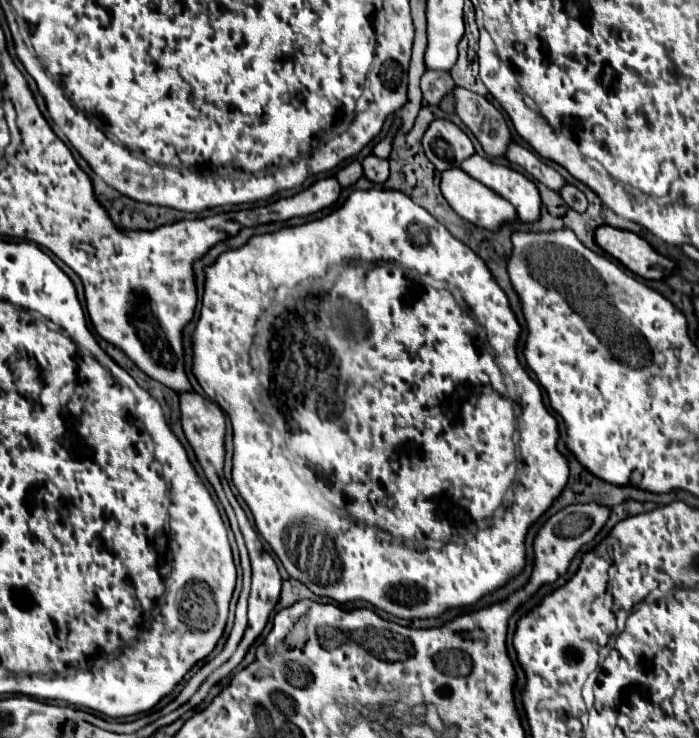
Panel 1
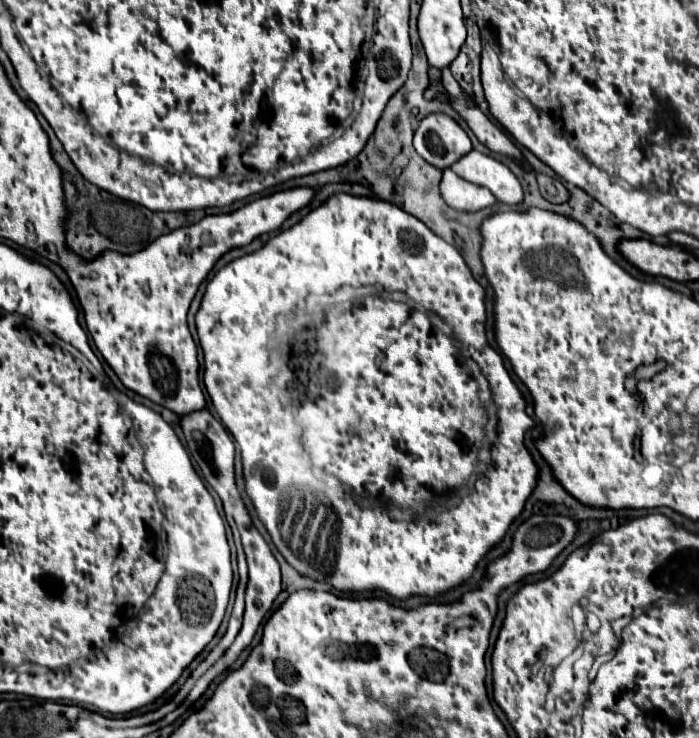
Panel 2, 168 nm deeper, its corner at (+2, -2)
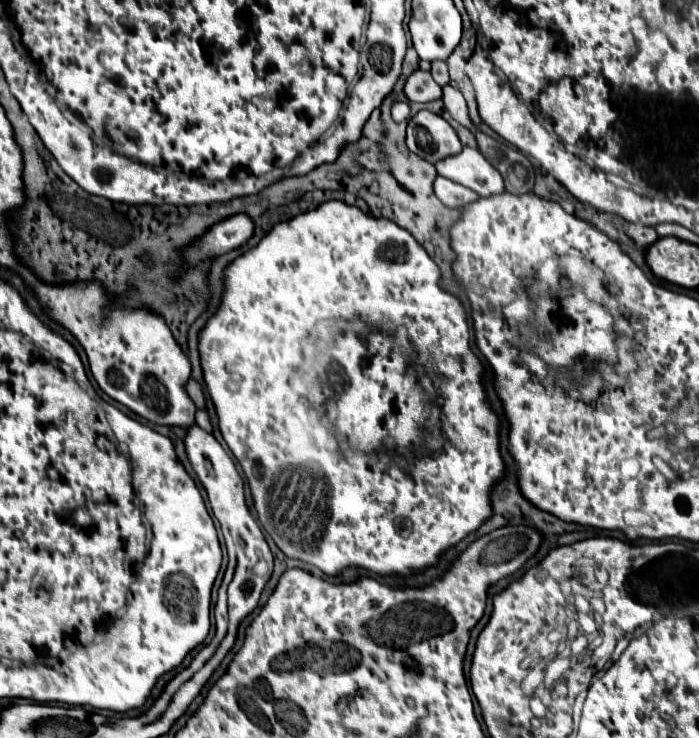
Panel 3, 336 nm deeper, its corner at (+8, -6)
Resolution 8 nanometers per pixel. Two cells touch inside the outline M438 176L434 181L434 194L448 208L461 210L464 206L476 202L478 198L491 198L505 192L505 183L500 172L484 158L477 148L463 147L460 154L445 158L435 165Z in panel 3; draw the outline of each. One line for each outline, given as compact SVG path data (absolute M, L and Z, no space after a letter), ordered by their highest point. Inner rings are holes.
M463 147L460 154L437 162L435 168L439 176L464 185L481 197L491 198L505 192L502 175L477 148Z
M439 175L436 181L434 181L433 190L444 206L457 210L461 210L464 206L476 202L481 197L474 190L470 190L470 188L466 188L464 185L456 184L456 182Z

